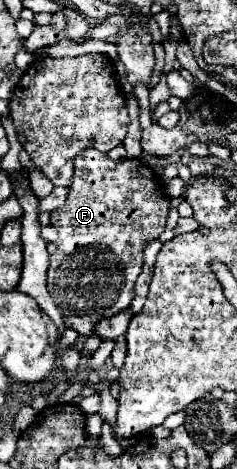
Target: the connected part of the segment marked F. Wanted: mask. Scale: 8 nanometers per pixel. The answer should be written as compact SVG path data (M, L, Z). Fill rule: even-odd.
M86 150L82 152L82 156L78 156L78 160L74 160L74 176L72 176L72 184L68 188L68 198L66 198L66 204L52 210L50 212L50 224L54 228L58 228L58 240L56 242L50 242L48 244L48 260L50 260L50 268L48 268L48 288L50 288L50 294L54 296L54 302L58 304L58 308L62 310L62 316L64 316L64 322L66 326L74 328L80 336L90 336L94 334L96 330L96 324L102 320L102 318L112 318L120 312L124 312L132 298L134 298L134 282L138 278L138 274L142 272L142 252L146 248L146 244L154 238L158 238L162 232L164 232L164 226L166 226L166 220L168 220L168 210L170 210L170 204L168 204L168 196L158 180L158 176L154 174L154 170L146 168L140 160L132 160L132 158L126 158L126 160L110 160L106 154L98 152L98 150Z

